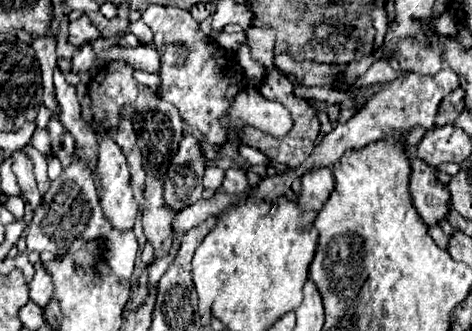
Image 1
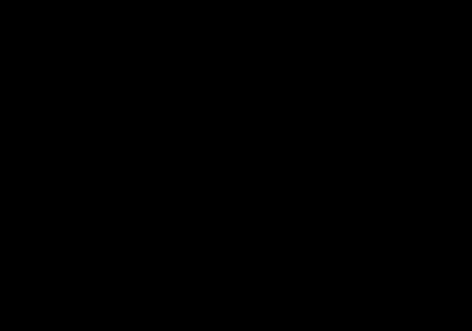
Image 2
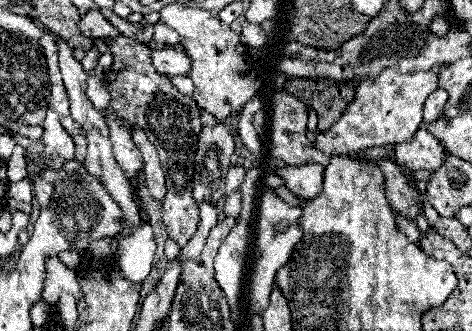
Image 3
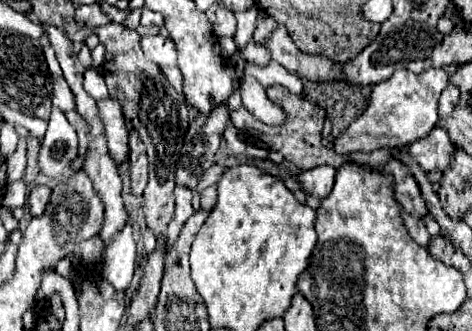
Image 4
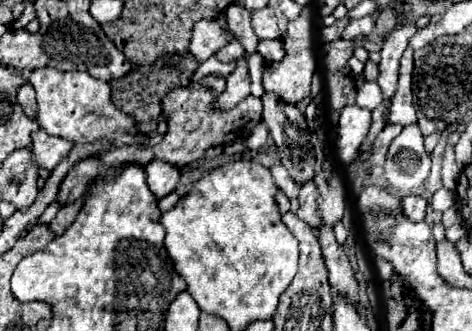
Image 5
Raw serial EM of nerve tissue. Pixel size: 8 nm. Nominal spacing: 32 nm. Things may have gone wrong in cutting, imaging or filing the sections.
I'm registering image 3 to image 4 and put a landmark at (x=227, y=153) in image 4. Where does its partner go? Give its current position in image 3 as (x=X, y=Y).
(x=244, y=155)

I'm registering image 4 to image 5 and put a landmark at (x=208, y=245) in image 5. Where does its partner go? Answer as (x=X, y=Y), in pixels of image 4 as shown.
(x=274, y=242)

